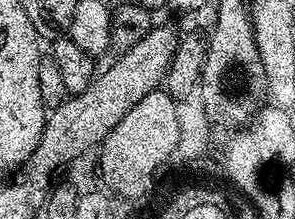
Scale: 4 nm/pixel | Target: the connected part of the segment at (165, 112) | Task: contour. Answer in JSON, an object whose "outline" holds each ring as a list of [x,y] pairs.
{"outline":[[[162,88],[154,89],[109,135],[104,139],[99,153],[99,169],[103,172],[102,184],[113,191],[136,194],[144,190],[156,180],[152,170],[160,165],[163,158],[170,153],[175,143],[176,123],[175,114],[180,106]]]}

